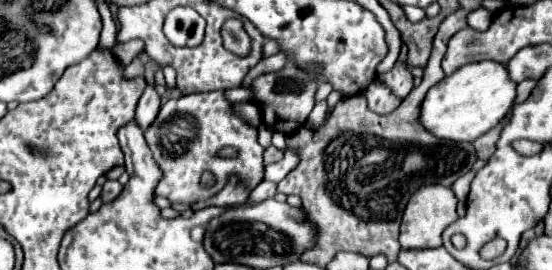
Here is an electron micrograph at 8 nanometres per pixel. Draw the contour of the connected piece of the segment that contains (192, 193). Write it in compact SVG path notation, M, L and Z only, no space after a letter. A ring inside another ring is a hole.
M224 91L170 99L166 105L162 105L156 121L148 129L146 141L156 157L156 163L160 169L164 169L164 181L160 181L156 193L160 197L168 197L172 203L192 205L206 201L226 187L230 175L236 175L246 189L254 189L264 179L264 147L258 143L258 129L236 115L234 105L226 99ZM182 131L196 131L196 137L186 141ZM172 133L180 137L180 141L186 141L182 153L172 151ZM166 141L170 141L170 147ZM224 147L234 147L238 155L220 157L220 149ZM204 171L210 171L216 177L216 185L210 189L200 187L200 177Z

